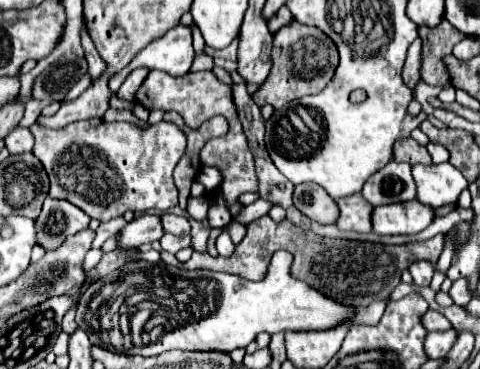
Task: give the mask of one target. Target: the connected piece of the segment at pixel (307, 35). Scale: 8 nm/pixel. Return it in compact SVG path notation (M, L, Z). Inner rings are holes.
M292 20L288 26L280 28L274 34L272 62L274 64L270 76L252 98L258 106L272 104L274 108L282 108L284 104L298 100L300 96L320 92L330 82L330 38L312 26Z

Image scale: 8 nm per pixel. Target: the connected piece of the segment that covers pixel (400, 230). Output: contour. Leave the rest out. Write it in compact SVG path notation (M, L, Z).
M418 200L380 206L372 212L374 234L418 234L434 220L434 210Z

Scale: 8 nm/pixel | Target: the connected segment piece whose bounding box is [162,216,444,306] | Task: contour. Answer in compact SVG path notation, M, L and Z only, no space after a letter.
M262 216L260 220L248 226L246 238L236 246L230 258L212 258L212 256L192 256L188 262L180 264L176 256L162 252L162 260L168 265L182 266L186 270L218 270L218 272L232 272L248 280L262 280L268 272L270 258L276 250L288 250L294 260L290 266L292 278L298 278L312 286L314 290L322 292L324 296L344 302L350 306L368 306L376 300L386 300L392 294L392 288L400 282L400 274L404 264L412 264L414 260L428 260L432 264L438 262L444 248L444 234L438 234L426 242L416 244L402 244L402 246L384 246L372 242L352 242L352 240L336 240L336 238L322 238L312 232L300 230L296 224L284 220L274 222L270 216Z

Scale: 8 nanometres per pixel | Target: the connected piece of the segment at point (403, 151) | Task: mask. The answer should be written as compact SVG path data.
M402 138L400 142L396 142L394 146L394 160L396 162L408 162L408 164L432 164L432 158L428 154L428 150L420 144L416 144L412 138Z

